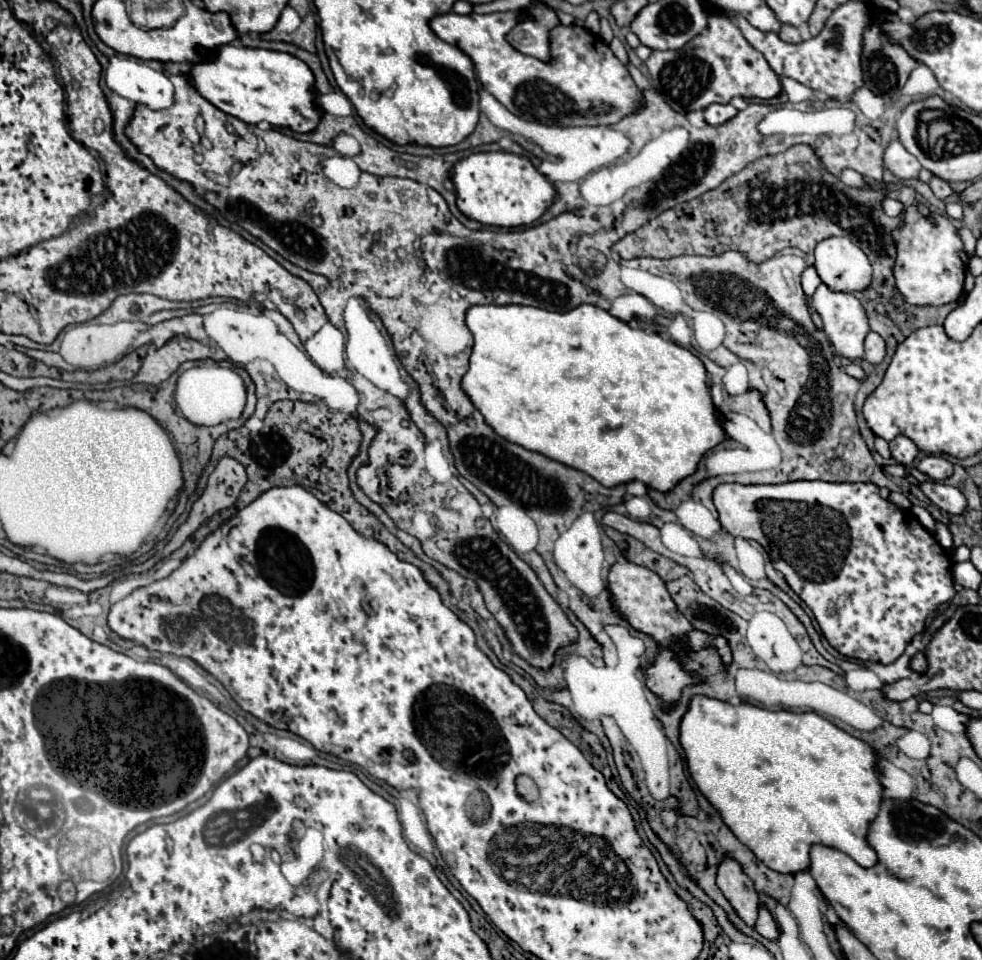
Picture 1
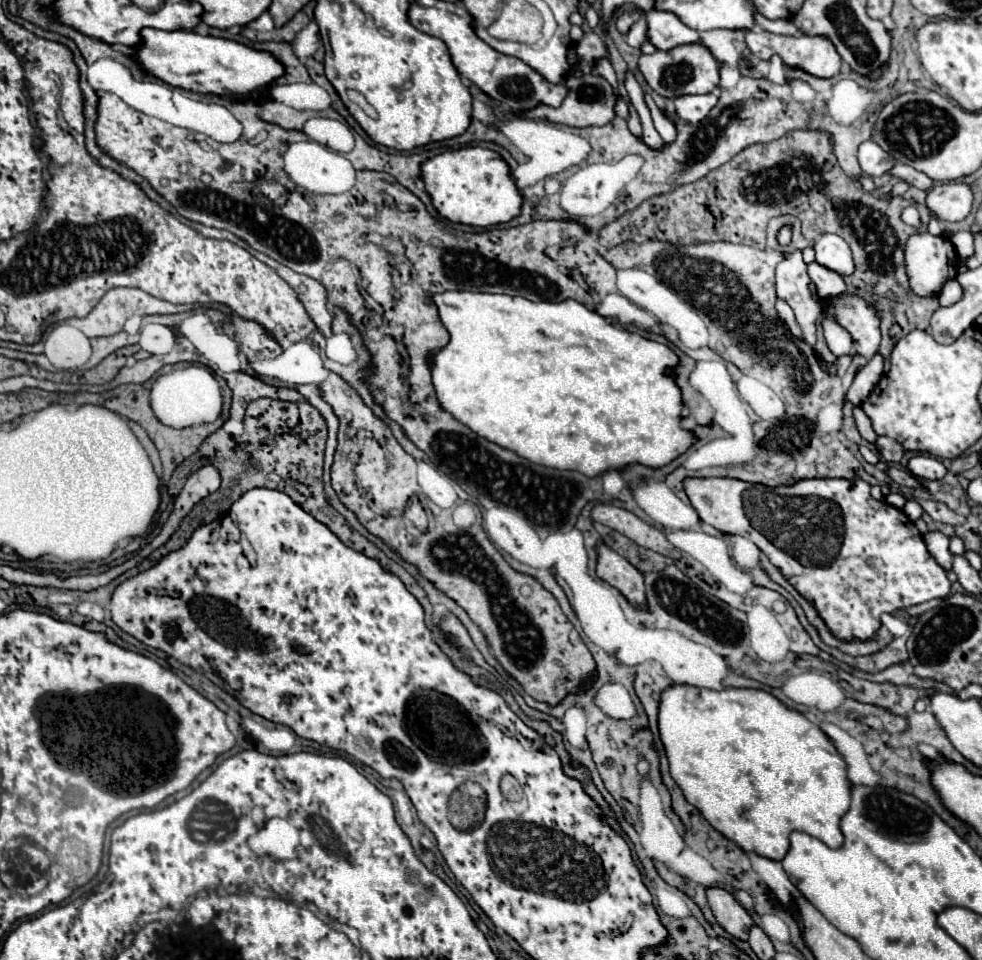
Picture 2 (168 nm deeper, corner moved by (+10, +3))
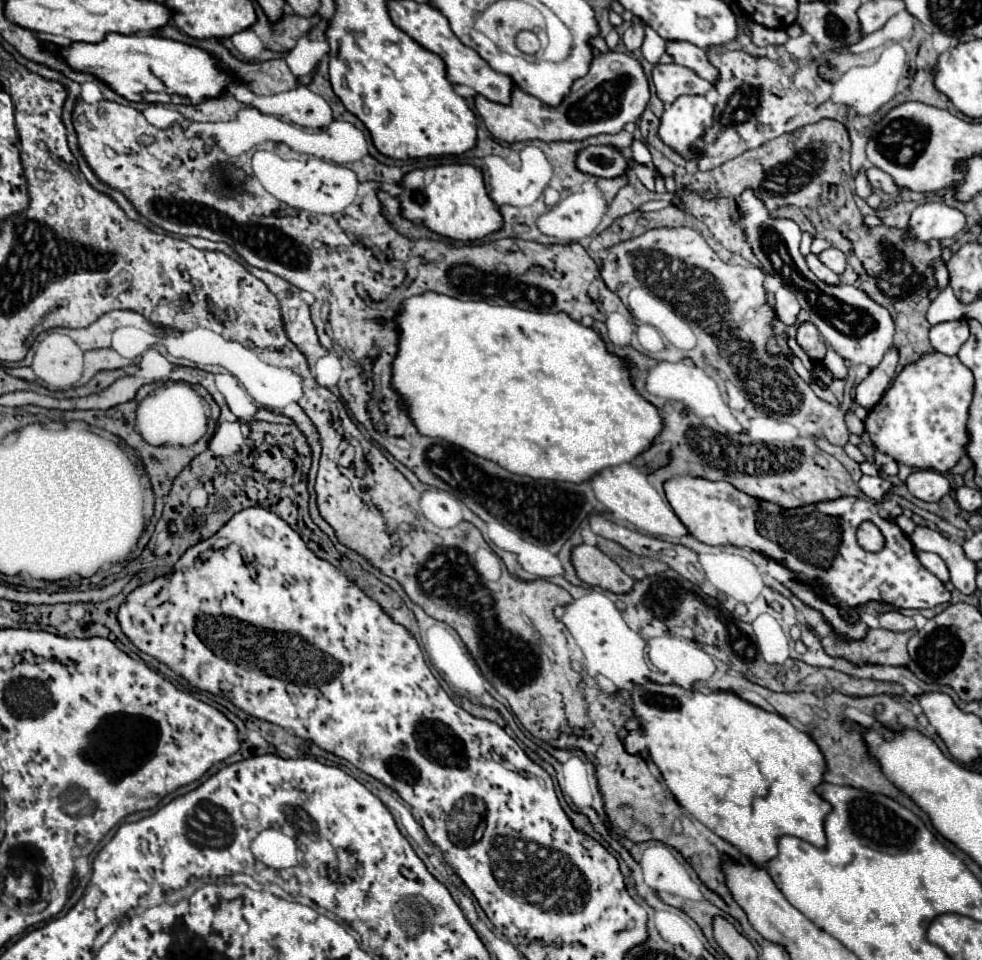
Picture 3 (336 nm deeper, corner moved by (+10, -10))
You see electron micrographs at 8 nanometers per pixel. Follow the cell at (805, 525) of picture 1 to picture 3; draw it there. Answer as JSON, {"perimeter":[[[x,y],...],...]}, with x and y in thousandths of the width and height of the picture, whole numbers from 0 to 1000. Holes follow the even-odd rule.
{"perimeter":[[[702,495],[681,499],[677,503],[677,516],[685,532],[689,534],[689,539],[696,543],[696,547],[702,551],[702,555],[708,561],[720,568],[755,570],[755,572],[777,576],[783,582],[789,582],[801,595],[805,595],[814,605],[818,605],[826,616],[830,616],[838,626],[852,632],[854,641],[863,645],[865,649],[873,649],[869,634],[885,626],[901,628],[911,634],[948,634],[958,628],[966,628],[966,616],[962,614],[962,609],[936,586],[932,578],[932,570],[926,564],[926,559],[911,545],[895,539],[893,524],[889,522],[881,522],[873,518],[856,518],[848,522],[818,526],[812,530],[797,530],[791,524],[783,524],[783,522],[775,522],[765,516],[759,516],[757,511],[748,509],[746,505],[738,501],[706,499]],[[879,543],[887,543],[895,549],[897,557],[901,559],[901,570],[897,574],[887,576],[887,574],[881,574],[873,566],[871,555]]]}

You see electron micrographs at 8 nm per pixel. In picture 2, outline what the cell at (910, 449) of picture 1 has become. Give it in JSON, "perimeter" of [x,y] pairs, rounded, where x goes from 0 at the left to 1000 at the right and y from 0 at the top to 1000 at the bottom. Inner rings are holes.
{"perimeter":[[[895,454],[891,465],[893,465],[897,479],[901,479],[905,483],[915,483],[915,479],[920,475],[920,465],[913,458],[909,458],[905,454]]]}

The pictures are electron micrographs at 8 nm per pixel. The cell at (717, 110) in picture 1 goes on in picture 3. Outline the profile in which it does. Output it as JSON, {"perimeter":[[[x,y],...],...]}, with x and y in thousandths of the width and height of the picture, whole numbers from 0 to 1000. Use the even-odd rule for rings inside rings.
{"perimeter":[[[696,99],[683,109],[677,109],[671,143],[677,151],[693,161],[702,161],[702,153],[726,128],[726,109],[716,99]]]}

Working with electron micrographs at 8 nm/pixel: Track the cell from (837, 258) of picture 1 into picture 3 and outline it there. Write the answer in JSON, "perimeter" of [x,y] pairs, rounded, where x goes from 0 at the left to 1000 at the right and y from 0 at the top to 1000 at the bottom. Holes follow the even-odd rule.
{"perimeter":[[[850,257],[840,259],[840,261],[834,266],[834,270],[836,270],[836,274],[838,274],[840,278],[844,278],[846,282],[850,282],[852,286],[856,286],[856,284],[860,282],[863,270],[860,270],[860,266],[858,266],[854,259],[850,259]]]}

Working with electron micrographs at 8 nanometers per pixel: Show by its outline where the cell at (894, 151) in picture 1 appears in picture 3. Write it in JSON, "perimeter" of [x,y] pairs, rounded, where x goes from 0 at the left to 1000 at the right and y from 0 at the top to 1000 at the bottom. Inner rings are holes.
{"perimeter":[[[879,174],[875,180],[873,180],[873,184],[871,184],[871,199],[873,199],[873,203],[875,205],[879,205],[879,207],[883,207],[885,203],[887,203],[887,193],[885,193],[885,186],[883,186],[883,176]]]}

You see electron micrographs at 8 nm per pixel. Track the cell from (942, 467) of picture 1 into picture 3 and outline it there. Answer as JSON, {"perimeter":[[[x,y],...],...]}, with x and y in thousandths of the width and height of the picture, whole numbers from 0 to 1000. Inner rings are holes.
{"perimeter":[[[938,489],[928,493],[922,503],[924,503],[924,509],[934,520],[940,520],[940,522],[956,522],[960,516],[968,511],[966,501],[958,493],[948,489]]]}

